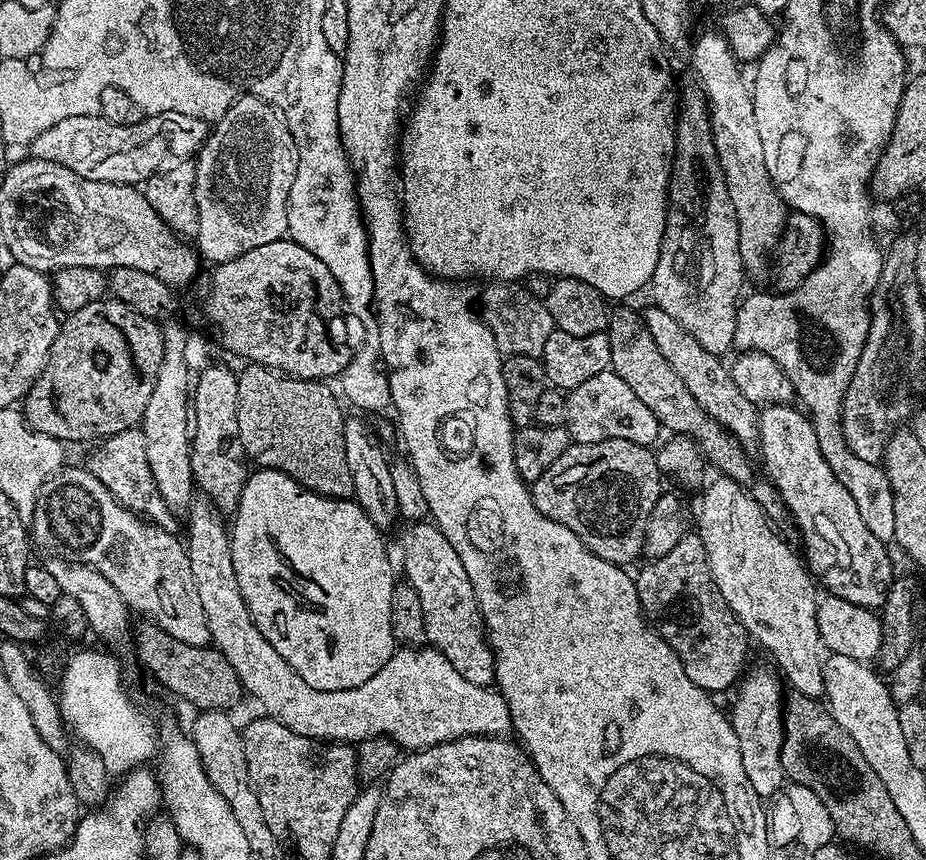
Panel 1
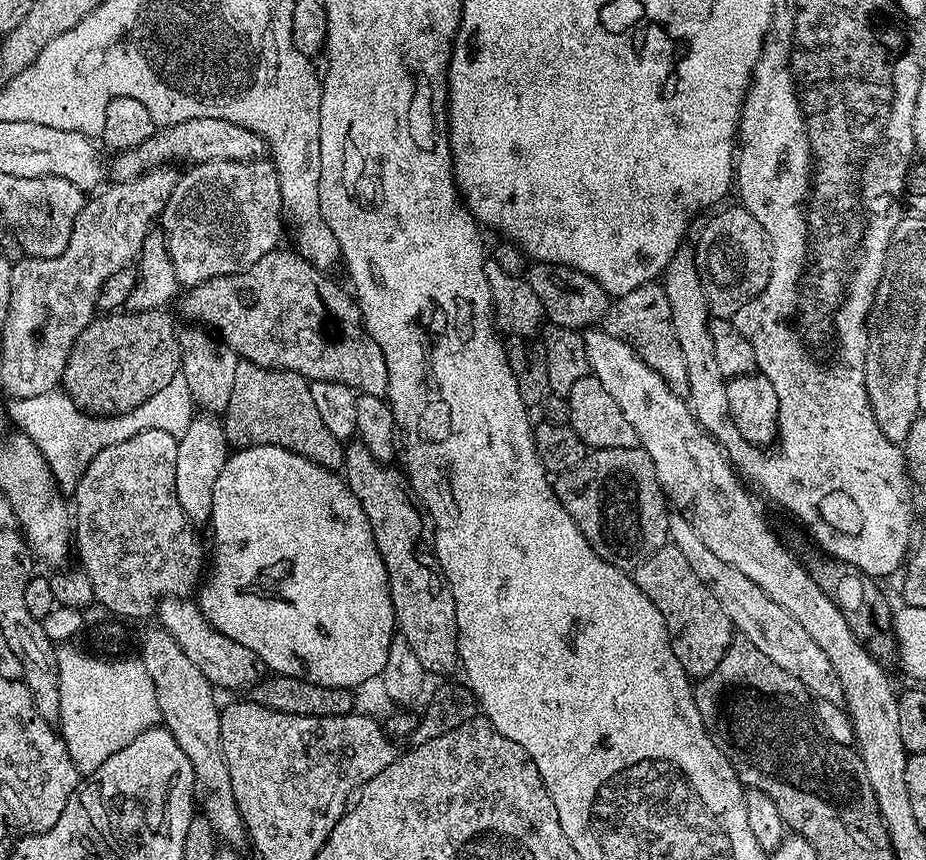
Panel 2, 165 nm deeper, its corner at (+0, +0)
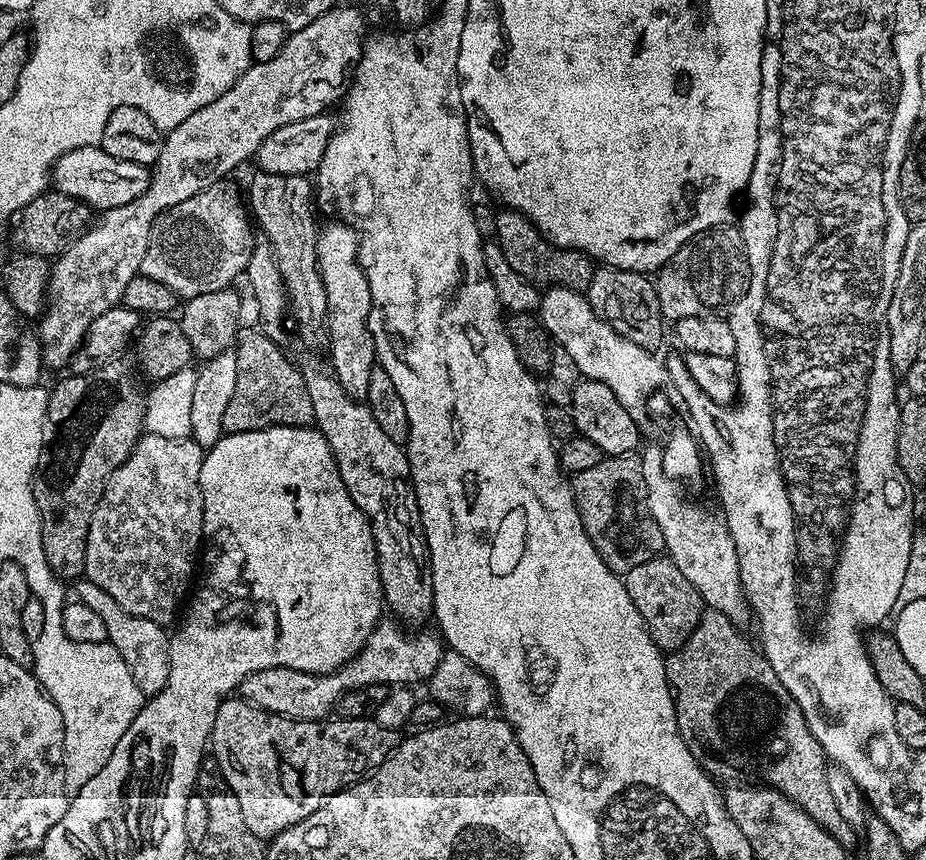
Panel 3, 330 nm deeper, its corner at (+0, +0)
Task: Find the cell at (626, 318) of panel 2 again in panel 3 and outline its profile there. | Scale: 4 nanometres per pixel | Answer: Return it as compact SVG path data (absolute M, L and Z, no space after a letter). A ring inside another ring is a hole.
M600 266L593 271L585 296L594 312L616 333L643 349L657 351L664 338L666 321L661 314L655 281L651 277L641 272Z

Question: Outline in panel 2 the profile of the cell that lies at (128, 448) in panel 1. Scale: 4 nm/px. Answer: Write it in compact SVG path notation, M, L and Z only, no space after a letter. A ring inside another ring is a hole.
M142 430L142 434L134 434L134 438L126 438L126 442L118 442L118 446L106 446L79 473L80 481L76 484L76 504L74 500L74 548L80 551L80 566L90 578L94 587L95 598L100 606L124 618L146 618L157 611L163 599L189 597L199 585L202 566L206 564L206 552L200 549L200 540L196 537L197 525L189 520L178 502L178 494L174 484L174 466L178 466L177 437L165 434L162 430Z

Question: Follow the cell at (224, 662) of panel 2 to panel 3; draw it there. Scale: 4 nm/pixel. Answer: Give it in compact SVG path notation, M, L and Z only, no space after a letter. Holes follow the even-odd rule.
M392 618L381 619L362 651L336 671L319 676L289 668L258 670L240 683L239 699L291 720L323 720L333 715L336 703L350 690L371 684L416 686L419 680L427 682L446 651L445 645L435 631L416 630L413 636L404 631L408 630L403 623Z

